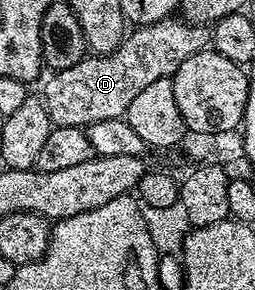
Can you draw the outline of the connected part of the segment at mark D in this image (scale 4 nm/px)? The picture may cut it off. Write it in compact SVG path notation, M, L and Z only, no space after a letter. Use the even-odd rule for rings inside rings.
M178 18L135 27L114 52L106 56L87 55L76 62L76 66L68 66L68 70L51 75L46 89L40 92L46 101L51 125L55 128L85 128L92 122L104 122L104 118L125 117L128 106L132 106L132 98L136 98L140 90L146 89L152 82L171 79L187 58L203 51L207 44L205 27L185 23Z

